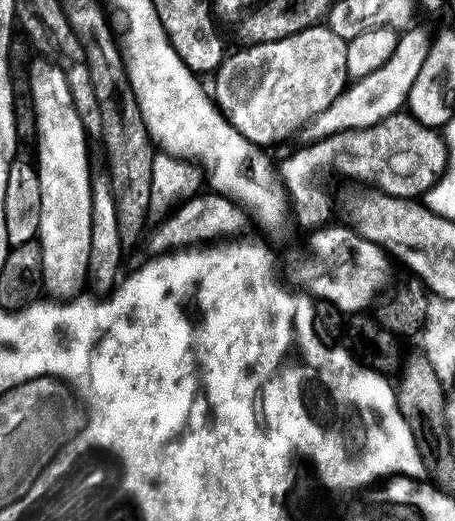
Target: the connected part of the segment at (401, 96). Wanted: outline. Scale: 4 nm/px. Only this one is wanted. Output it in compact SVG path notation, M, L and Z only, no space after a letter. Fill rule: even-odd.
M401 33L396 43L396 51L388 57L386 64L353 81L340 98L334 100L334 104L330 104L330 108L326 108L326 112L322 112L315 119L314 127L316 126L320 136L342 136L347 132L364 130L369 126L376 126L386 116L401 113L407 107L414 80L418 78L418 72L422 70L422 64L426 62L432 44L432 38L424 42L424 34Z

